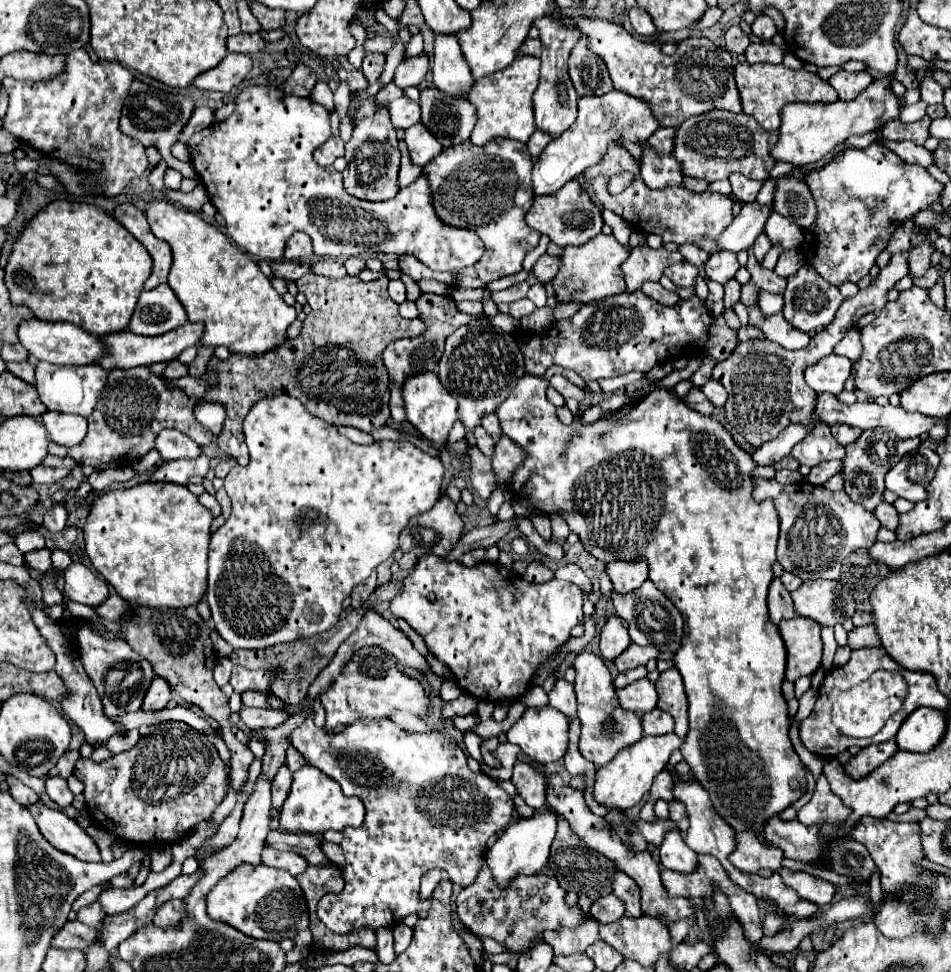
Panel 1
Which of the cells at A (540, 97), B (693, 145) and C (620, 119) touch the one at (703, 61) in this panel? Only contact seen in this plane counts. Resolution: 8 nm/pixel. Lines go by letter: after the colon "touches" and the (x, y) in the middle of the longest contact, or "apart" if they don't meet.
A: touches (573, 23)
B: touches (709, 111)
C: touches (642, 100)

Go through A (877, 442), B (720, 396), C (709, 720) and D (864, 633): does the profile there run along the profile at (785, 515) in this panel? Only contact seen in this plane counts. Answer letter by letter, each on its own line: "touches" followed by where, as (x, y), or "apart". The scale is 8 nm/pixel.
A: touches (857, 502)
B: apart
C: touches (775, 509)
D: apart

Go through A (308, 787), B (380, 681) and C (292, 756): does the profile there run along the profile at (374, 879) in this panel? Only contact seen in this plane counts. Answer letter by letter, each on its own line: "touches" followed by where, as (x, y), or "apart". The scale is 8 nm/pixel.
A: touches (343, 793)
B: touches (367, 718)
C: touches (299, 753)

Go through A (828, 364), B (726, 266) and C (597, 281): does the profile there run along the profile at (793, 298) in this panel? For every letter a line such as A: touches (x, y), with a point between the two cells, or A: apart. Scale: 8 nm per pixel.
A: apart
B: apart
C: apart

